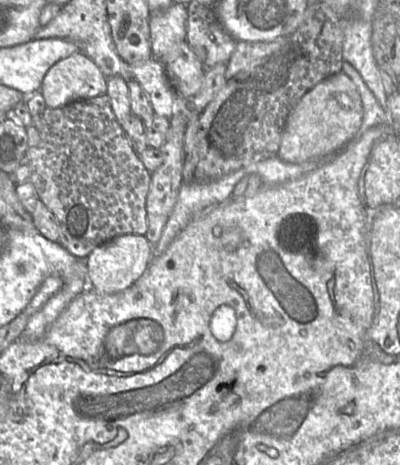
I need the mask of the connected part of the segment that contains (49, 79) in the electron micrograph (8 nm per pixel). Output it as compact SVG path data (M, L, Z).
M79 51L49 69L39 92L48 108L60 108L106 94L107 80L93 60Z

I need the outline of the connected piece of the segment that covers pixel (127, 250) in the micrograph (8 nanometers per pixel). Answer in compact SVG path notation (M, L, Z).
M125 234L96 247L87 258L88 286L99 292L114 294L133 285L145 272L152 260L153 247L145 236Z

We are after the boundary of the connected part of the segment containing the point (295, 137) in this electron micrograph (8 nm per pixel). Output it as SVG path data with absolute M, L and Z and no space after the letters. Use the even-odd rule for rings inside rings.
M339 72L310 89L287 116L277 157L300 164L339 150L361 126L363 106L359 91L346 74Z

